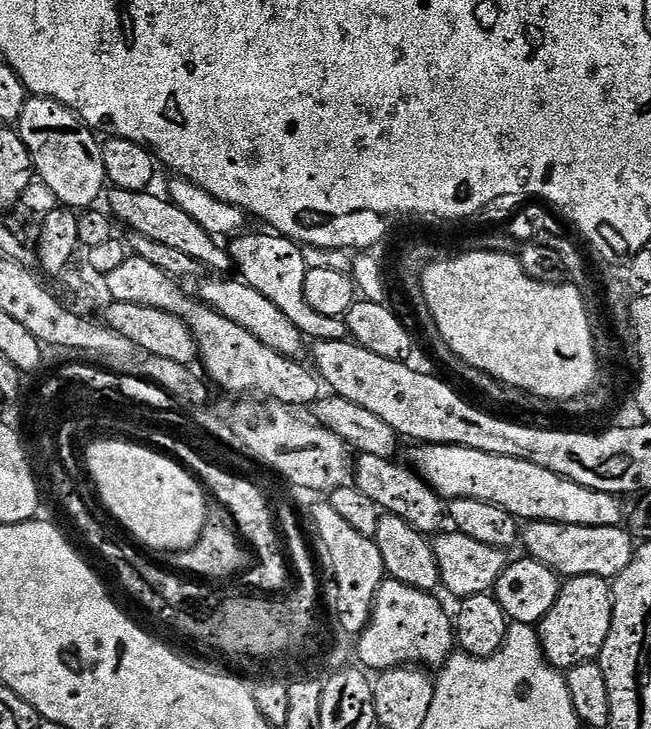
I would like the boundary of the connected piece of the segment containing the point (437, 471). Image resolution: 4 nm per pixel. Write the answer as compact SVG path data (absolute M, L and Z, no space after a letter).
M417 443L409 450L408 460L407 463L412 472L433 488L445 501L477 500L478 502L488 502L506 510L520 522L545 520L555 524L573 524L574 526L620 526L626 520L626 508L624 512L624 504L620 501L623 499L619 495L578 486L578 482L570 482L542 466L534 466L534 462L522 462L522 458L506 458L498 454L486 454L482 450L470 450L457 444Z

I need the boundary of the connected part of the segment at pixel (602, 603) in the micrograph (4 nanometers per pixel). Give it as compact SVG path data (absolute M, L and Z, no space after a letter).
M574 576L563 581L554 606L538 625L540 649L554 668L569 670L599 657L612 625L612 585L602 576Z

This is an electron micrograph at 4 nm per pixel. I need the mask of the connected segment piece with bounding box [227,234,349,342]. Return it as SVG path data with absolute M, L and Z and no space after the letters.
M279 234L248 235L237 235L227 245L239 279L243 280L245 284L254 286L254 290L258 290L258 294L266 294L266 298L270 298L270 302L274 302L274 306L278 306L278 310L282 310L282 314L286 314L286 318L290 318L290 322L294 322L294 326L298 326L298 330L309 341L338 342L349 339L348 327L343 318L318 314L318 310L314 310L314 306L310 306L310 302L306 302L306 274L310 261L304 257L305 249L296 241L288 240Z

